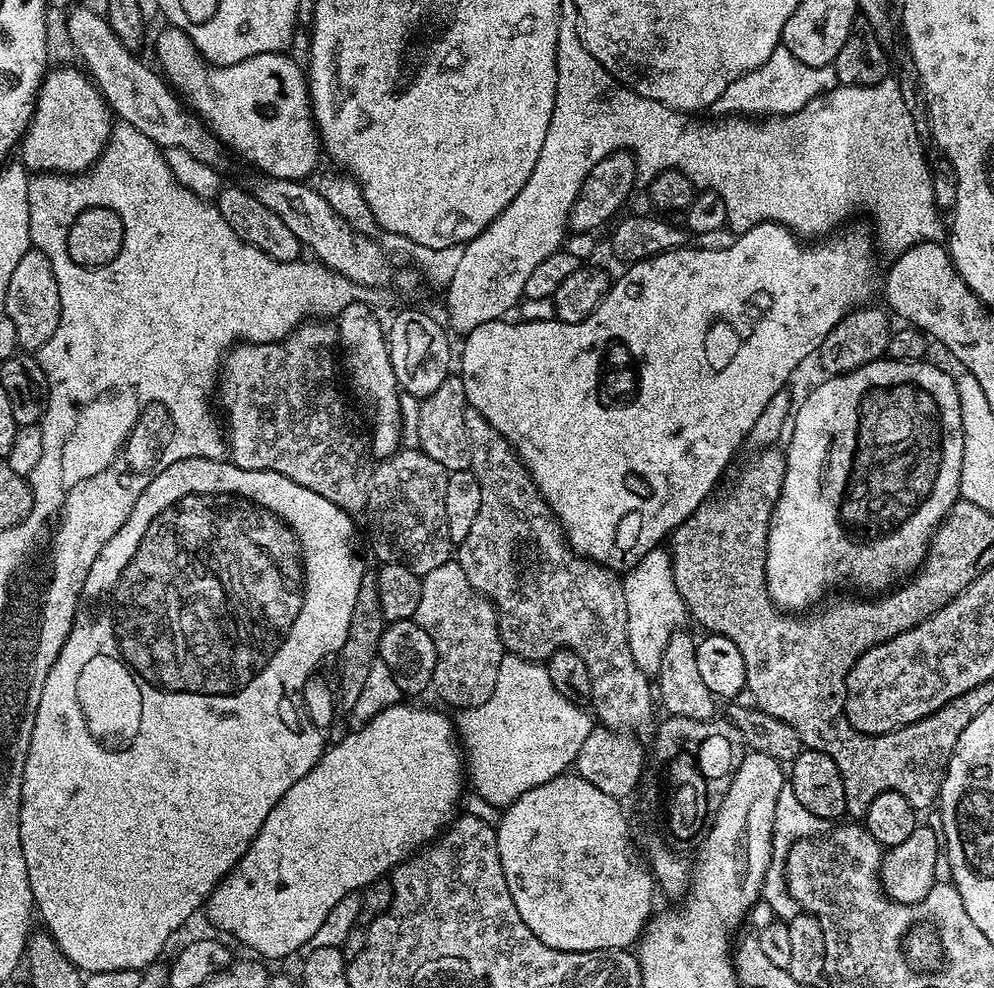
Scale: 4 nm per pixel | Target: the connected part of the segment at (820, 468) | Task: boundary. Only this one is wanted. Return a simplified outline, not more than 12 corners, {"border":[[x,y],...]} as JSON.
{"border":[[881,358],[790,420],[768,593],[880,594],[961,499],[953,373]]}

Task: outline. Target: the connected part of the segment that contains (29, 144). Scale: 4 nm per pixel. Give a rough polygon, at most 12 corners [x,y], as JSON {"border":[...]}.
{"border":[[79,67],[36,92],[18,145],[32,174],[87,172],[114,113]]}

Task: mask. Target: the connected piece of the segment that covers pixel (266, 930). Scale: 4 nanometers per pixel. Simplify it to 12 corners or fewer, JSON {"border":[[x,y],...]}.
{"border":[[453,721],[342,737],[207,898],[265,961],[457,815]]}

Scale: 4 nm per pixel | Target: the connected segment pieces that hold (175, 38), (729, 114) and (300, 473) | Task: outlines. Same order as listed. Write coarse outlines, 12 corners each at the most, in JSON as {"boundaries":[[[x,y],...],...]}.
{"boundaries":[[[156,36],[183,103],[257,173],[307,181],[322,145],[284,52],[209,64]],[[779,47],[734,78],[716,118],[789,116],[840,84]],[[338,328],[237,343],[226,452],[349,514],[370,436],[336,381]]]}

